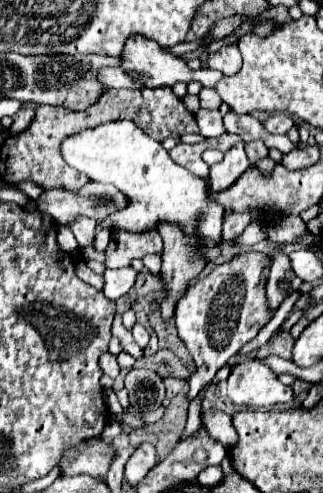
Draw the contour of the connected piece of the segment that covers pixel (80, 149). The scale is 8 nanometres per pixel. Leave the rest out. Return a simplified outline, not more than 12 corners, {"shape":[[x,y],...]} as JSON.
{"shape":[[130,120],[68,136],[68,166],[128,208],[102,230],[178,222],[220,256],[222,206]]}

